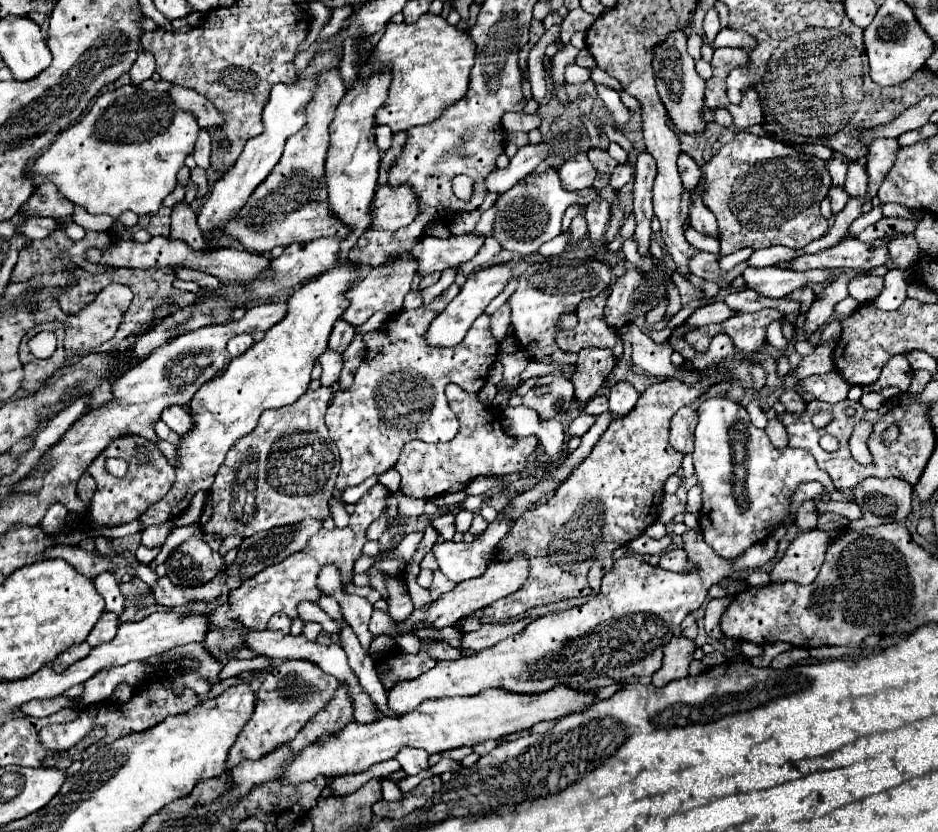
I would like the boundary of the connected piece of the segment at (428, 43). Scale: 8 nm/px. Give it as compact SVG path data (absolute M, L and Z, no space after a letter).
M422 15L416 23L386 23L386 33L360 67L360 79L370 79L384 67L392 73L386 103L376 111L376 123L388 125L394 133L414 125L430 123L450 103L458 101L468 89L468 75L474 65L474 43L470 37L448 25L440 15Z

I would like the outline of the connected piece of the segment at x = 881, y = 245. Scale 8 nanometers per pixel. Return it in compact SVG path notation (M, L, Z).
M846 237L838 245L818 251L814 255L800 255L788 263L788 269L792 271L812 271L812 269L844 269L844 267L854 267L854 269L872 269L880 267L888 261L888 241L872 241L872 243L862 243L858 239Z

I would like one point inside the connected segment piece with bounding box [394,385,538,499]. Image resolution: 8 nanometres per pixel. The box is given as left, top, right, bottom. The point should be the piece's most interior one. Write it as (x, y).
(482, 447)

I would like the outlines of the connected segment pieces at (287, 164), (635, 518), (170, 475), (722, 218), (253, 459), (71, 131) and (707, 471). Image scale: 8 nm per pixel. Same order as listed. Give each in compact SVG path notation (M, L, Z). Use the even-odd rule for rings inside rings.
M338 71L322 79L318 95L314 95L306 107L306 125L286 141L280 163L272 169L264 183L256 187L238 215L234 215L222 229L218 229L220 237L226 235L248 251L270 255L276 245L288 247L292 243L308 243L318 237L346 235L346 231L342 231L342 227L330 219L330 211L326 211L326 187L322 187L324 159L328 149L328 125L332 123L334 111L344 95L346 87Z
M720 367L706 369L702 373L706 377L696 385L674 379L650 385L626 417L614 419L608 425L590 455L554 489L554 495L514 521L510 535L498 543L494 557L506 563L514 555L524 553L530 559L530 575L522 589L480 609L484 621L506 621L522 615L530 607L550 605L570 597L588 597L592 593L588 585L590 567L598 561L604 573L610 571L614 549L630 543L658 519L662 487L682 465L682 453L668 445L670 419L680 407L690 405L716 383L720 371Z
M120 435L118 439L110 441L110 445L90 463L88 473L94 477L98 489L96 489L90 505L88 505L88 511L84 511L80 515L80 519L76 519L72 523L72 529L80 529L80 531L92 531L92 529L88 529L92 525L116 527L116 525L122 525L122 523L128 523L128 521L138 519L152 503L156 503L158 499L162 499L166 495L166 491L174 483L174 467L160 453L158 443L156 441L142 439L140 435ZM136 445L144 445L148 449L148 453L152 457L152 463L150 465L140 465L134 459ZM104 457L122 457L128 463L128 473L122 479L112 477L110 473L104 473Z
M740 131L734 141L726 143L702 165L702 171L702 201L718 219L722 255L742 247L786 245L802 249L828 231L828 221L818 209L832 181L826 163L818 157L800 153L778 139Z
M320 387L316 391L308 389L296 403L264 411L254 431L250 431L248 435L238 439L238 443L234 443L224 463L220 465L212 487L208 489L204 511L198 521L204 533L212 533L212 535L216 533L222 539L230 535L250 537L252 533L268 531L272 527L292 525L306 517L324 521L330 515L330 499L340 471L338 447L330 439L328 429L324 425L324 415L330 397L332 397L330 387Z
M126 85L98 95L92 109L74 127L68 127L50 149L34 161L30 171L50 179L68 201L90 213L118 217L124 211L134 211L136 215L148 215L156 213L162 199L176 187L176 173L184 165L186 155L194 151L198 131L200 127L194 115L174 107L166 91L142 91L134 85Z
M714 397L704 399L696 411L696 449L692 455L696 479L702 485L700 531L716 555L736 559L786 521L790 493L798 483L819 481L829 487L829 492L835 490L829 475L816 467L806 449L774 449L768 435L750 423L742 405L726 397Z

